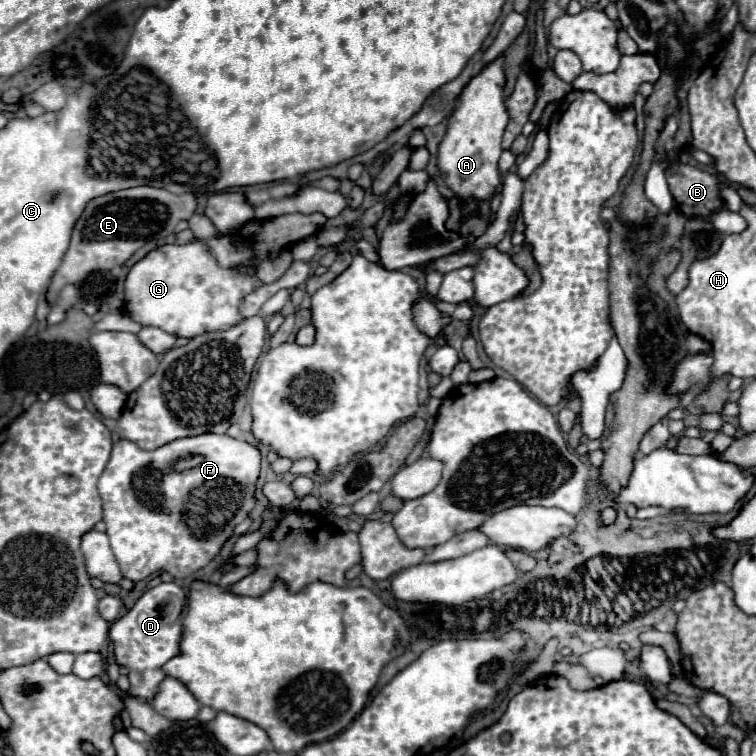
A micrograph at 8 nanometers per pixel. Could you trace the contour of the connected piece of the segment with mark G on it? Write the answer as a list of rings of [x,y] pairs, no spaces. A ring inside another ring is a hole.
[[[188,242],[188,244],[166,244],[150,254],[146,254],[138,264],[132,266],[126,278],[126,314],[140,322],[142,326],[156,326],[170,334],[194,338],[204,332],[224,330],[238,324],[242,318],[238,314],[240,300],[258,288],[258,278],[248,276],[244,268],[220,268],[216,258],[210,254],[204,242]]]

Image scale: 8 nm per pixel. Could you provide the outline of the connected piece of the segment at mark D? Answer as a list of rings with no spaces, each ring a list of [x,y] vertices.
[[[170,582],[170,584],[158,584],[156,588],[146,590],[134,608],[120,620],[116,620],[110,628],[110,640],[114,642],[114,654],[116,662],[120,666],[126,666],[128,678],[130,678],[130,694],[138,698],[152,698],[158,684],[166,678],[162,672],[162,666],[178,654],[178,642],[182,636],[182,624],[180,618],[182,610],[186,606],[186,592]]]

